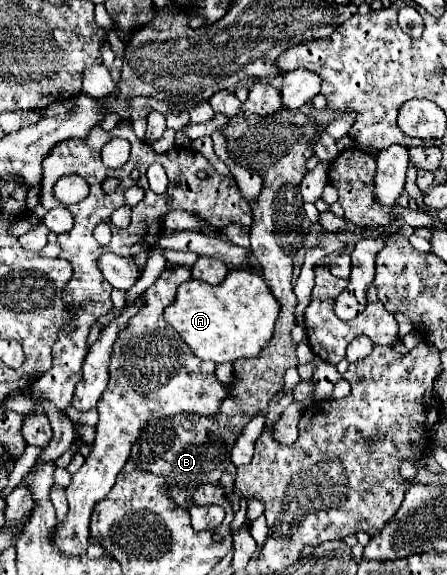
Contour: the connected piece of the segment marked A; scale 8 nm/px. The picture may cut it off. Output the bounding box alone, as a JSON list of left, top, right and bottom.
[163,268,279,364]

